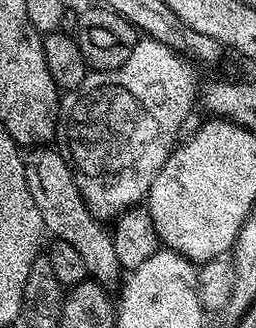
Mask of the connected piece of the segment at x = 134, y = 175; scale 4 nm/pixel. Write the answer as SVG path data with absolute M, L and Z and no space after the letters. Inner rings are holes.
M142 38L139 39L137 46L132 50L128 62L124 62L124 66L120 66L111 72L91 71L84 78L84 82L80 82L80 86L69 89L61 97L58 106L58 125L54 131L56 151L62 155L64 162L68 162L68 166L72 170L72 178L86 203L86 209L98 220L103 222L113 221L115 216L128 211L129 208L141 205L149 197L152 182L156 182L156 174L160 174L164 162L168 162L171 152L174 151L178 144L177 130L180 128L181 122L190 112L195 111L196 101L200 96L200 79L198 80L198 76L194 71L196 71L195 65L187 60L185 56L178 55L167 44L161 44L149 38Z

